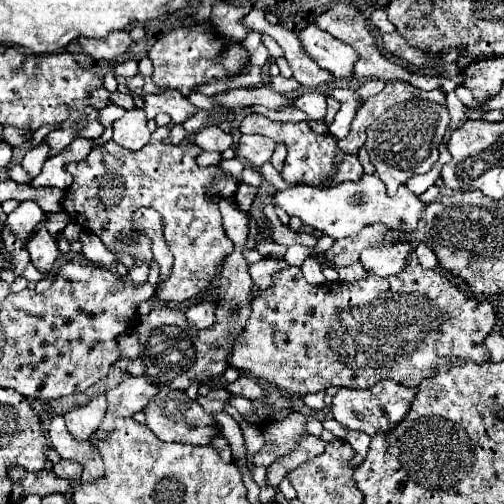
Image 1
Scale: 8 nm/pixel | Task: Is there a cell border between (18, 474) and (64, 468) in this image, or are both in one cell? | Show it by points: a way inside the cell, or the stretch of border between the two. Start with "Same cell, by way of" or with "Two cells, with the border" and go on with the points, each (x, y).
Two cells, with the border (52, 470), (58, 477), (70, 480), (73, 484)

